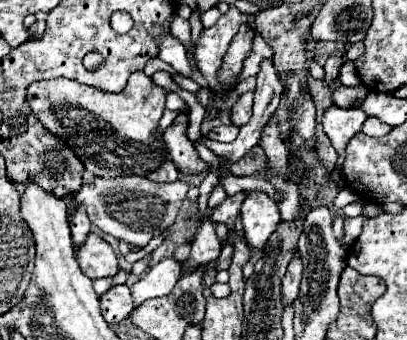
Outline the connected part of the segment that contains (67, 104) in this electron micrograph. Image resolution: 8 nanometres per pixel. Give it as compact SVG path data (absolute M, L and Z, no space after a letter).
M142 71L132 73L120 93L108 93L64 77L34 81L28 87L26 101L46 131L62 139L86 171L96 177L146 175L164 161L164 141L162 137L154 141L154 129L164 111L166 91L154 85Z

